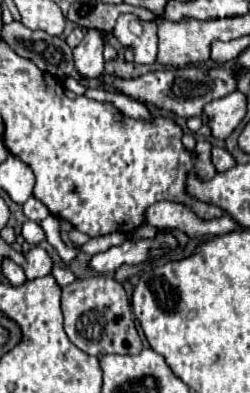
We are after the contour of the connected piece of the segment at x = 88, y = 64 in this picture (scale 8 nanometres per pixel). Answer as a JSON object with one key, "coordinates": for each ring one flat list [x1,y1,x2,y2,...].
{"coordinates":[[88,29,84,41,74,49,74,67,86,79,96,79,104,73,102,59,102,35,96,29]]}

